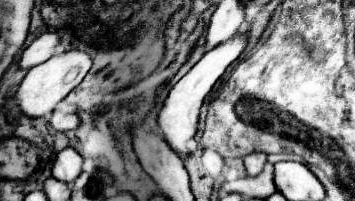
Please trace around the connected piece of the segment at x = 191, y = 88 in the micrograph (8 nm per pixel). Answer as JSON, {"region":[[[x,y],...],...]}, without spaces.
{"region":[[[236,34],[234,38],[230,38],[226,44],[220,44],[218,48],[206,52],[196,64],[194,68],[182,78],[178,80],[178,84],[170,90],[168,98],[164,100],[162,110],[158,112],[158,126],[164,134],[164,140],[170,144],[172,150],[176,150],[180,156],[188,156],[188,142],[196,136],[198,132],[198,116],[200,116],[200,106],[206,98],[206,94],[212,90],[212,86],[216,84],[216,80],[224,74],[224,70],[242,54],[244,46],[246,46],[246,36],[244,34]]]}

